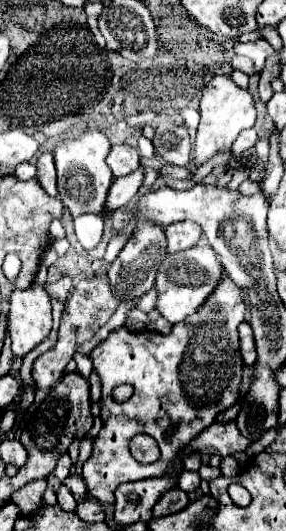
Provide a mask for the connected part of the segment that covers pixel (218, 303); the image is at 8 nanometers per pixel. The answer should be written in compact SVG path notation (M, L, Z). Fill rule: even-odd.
M224 277L208 297L208 303L204 303L186 321L176 323L170 335L160 335L148 329L130 333L126 327L118 327L90 353L92 367L102 383L100 417L104 421L94 441L92 457L82 465L90 497L102 503L112 503L114 491L120 483L164 477L172 469L172 461L180 451L200 431L210 427L218 413L238 401L242 381L238 325L244 321L244 311L246 305L242 291ZM122 383L130 383L134 387L134 395L124 403L116 403L112 401L110 391ZM170 429L172 437L164 439L164 433ZM138 433L146 433L158 441L162 457L156 463L142 465L132 459L128 443Z

